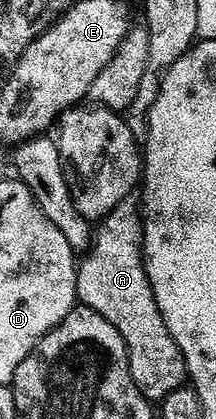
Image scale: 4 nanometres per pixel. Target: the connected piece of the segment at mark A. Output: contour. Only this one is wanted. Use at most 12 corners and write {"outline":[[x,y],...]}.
{"outline":[[143,213],[98,220],[75,293],[121,333],[148,401],[184,386],[145,273]]}

